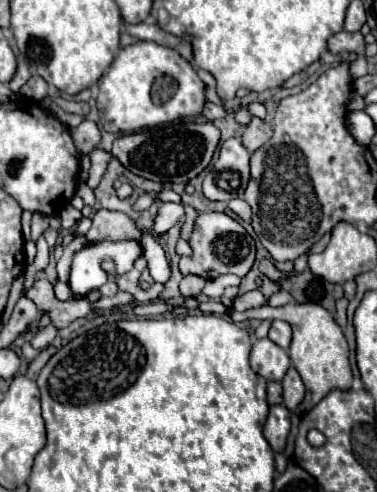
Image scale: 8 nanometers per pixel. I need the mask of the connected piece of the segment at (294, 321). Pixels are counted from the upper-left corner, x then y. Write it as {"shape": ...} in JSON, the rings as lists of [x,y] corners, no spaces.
{"shape":[[[288,303],[284,307],[262,305],[258,309],[250,309],[244,313],[244,319],[250,319],[250,317],[270,319],[270,321],[282,319],[294,331],[294,339],[292,339],[288,353],[290,353],[292,365],[300,373],[304,387],[306,387],[306,395],[302,399],[302,403],[294,409],[296,415],[308,413],[316,403],[320,403],[334,389],[338,389],[338,391],[352,389],[352,371],[350,371],[350,361],[348,361],[346,337],[344,337],[342,329],[338,327],[338,323],[330,317],[330,313],[324,307],[304,305],[304,303]]]}

